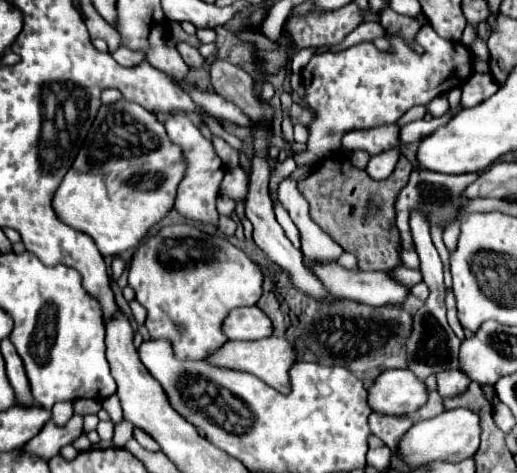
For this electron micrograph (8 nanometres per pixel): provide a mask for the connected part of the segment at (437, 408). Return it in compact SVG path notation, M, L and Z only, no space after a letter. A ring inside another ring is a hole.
M434 375L429 376L425 380L425 385L431 385L431 389L427 387L427 391L429 393L428 395L428 401L427 403L419 408L417 410L417 416L418 418L425 420L425 419L430 419L433 418L439 414L441 414L444 411L444 407L442 404L442 399L439 396L437 392L437 384L436 384L436 378Z

